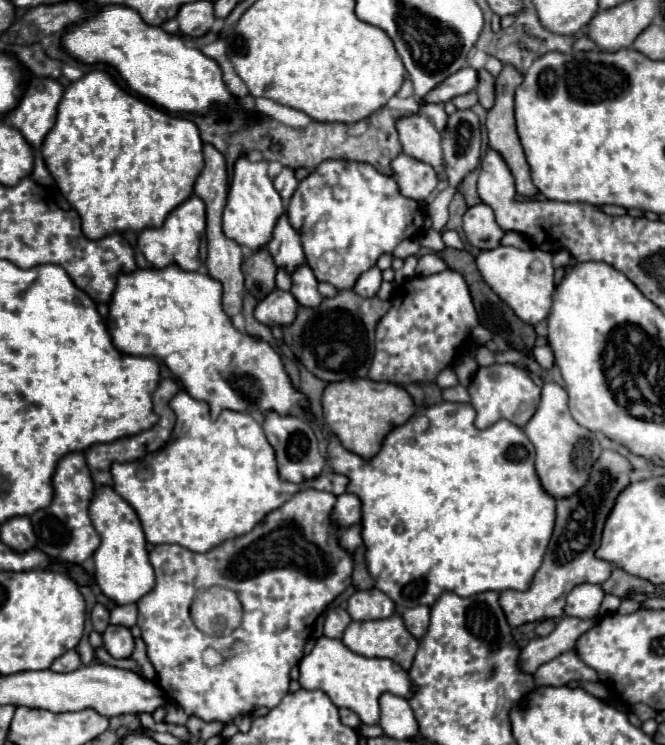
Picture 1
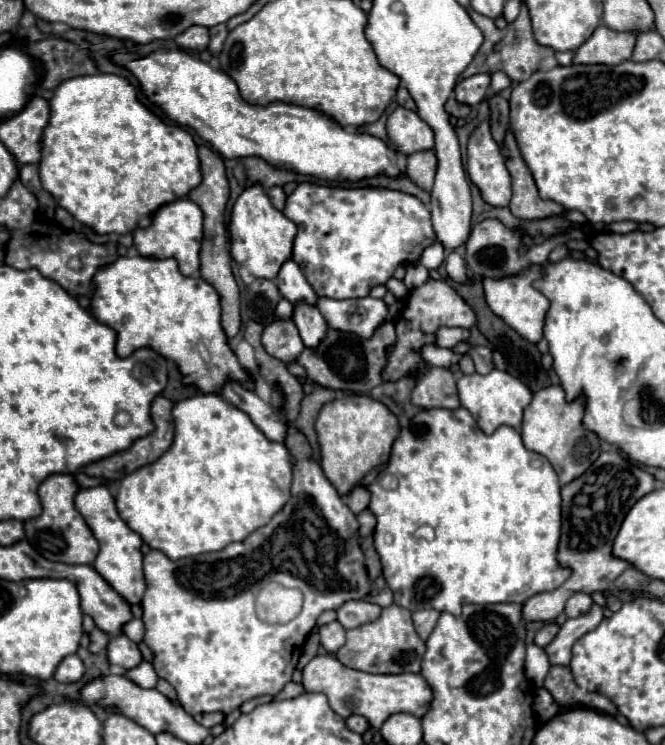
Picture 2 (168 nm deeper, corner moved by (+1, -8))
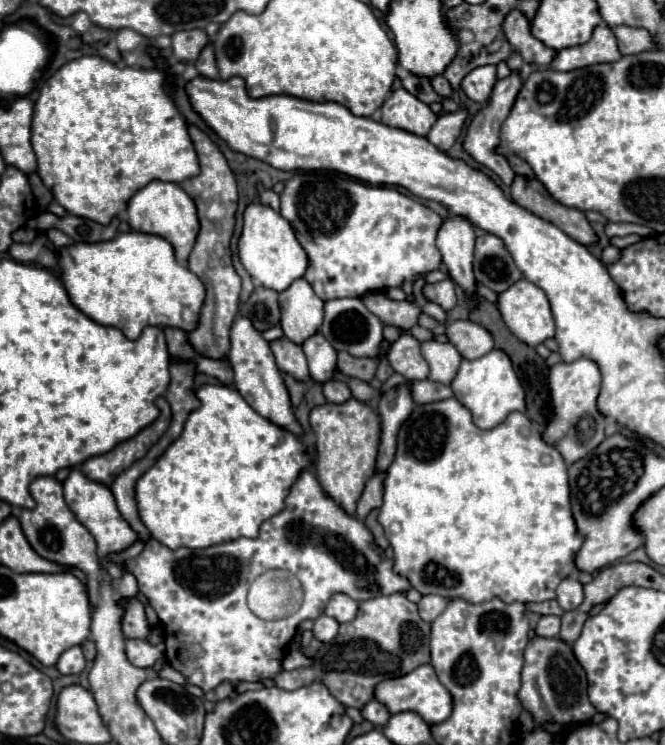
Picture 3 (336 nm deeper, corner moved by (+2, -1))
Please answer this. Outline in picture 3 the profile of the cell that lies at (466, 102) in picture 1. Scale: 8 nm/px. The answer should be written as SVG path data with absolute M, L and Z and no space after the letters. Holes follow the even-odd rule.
M436 75L436 77L432 77L430 81L432 81L432 87L434 87L434 91L436 91L438 95L442 95L442 97L450 97L452 87L450 87L450 83L444 79L444 75Z

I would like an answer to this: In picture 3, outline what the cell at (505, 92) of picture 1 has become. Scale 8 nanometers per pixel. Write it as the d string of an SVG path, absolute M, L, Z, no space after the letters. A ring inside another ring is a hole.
M516 177L510 189L512 189L512 199L520 207L524 207L530 213L554 223L574 241L578 241L586 247L598 243L598 235L594 233L594 229L588 223L588 219L584 217L584 213L580 209L572 209L572 207L566 207L566 205L558 203L546 191L546 187L540 181L536 181L536 179L530 181L526 177Z

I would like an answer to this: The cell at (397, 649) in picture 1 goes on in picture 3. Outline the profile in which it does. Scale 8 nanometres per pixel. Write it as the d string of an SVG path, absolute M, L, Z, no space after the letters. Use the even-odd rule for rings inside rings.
M394 593L388 597L374 597L360 601L358 615L350 623L342 623L334 641L320 647L314 655L314 663L294 671L280 671L274 683L280 689L298 689L312 683L322 683L328 687L330 695L342 705L362 709L374 699L374 689L378 683L394 677L402 677L416 667L430 663L430 623L422 621L416 603L408 601L406 595Z

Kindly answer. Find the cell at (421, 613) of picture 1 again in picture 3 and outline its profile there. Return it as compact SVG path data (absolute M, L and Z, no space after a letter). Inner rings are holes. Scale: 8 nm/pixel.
M424 595L418 603L418 611L420 611L420 617L428 623L432 623L444 609L446 609L448 601L444 597L438 597L438 595Z

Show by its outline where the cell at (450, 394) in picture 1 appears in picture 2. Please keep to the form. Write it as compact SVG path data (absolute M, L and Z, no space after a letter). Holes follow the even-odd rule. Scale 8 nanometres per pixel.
M431 368L419 378L411 402L421 408L459 408L455 374L449 368Z

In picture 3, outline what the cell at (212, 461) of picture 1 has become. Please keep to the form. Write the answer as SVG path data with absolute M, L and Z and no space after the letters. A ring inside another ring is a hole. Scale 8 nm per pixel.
M204 385L196 391L198 399L200 399L200 407L188 417L186 425L184 425L184 431L182 435L164 451L164 455L138 479L136 483L136 501L138 501L138 513L140 513L140 519L142 523L148 527L150 535L160 541L162 545L170 547L170 549L178 549L178 547L190 547L190 549L206 549L210 545L220 545L220 543L226 543L226 541L234 541L238 537L258 537L258 529L260 525L274 517L276 513L280 513L284 509L284 499L286 495L290 493L290 487L294 485L294 481L298 479L298 475L310 467L316 459L316 449L312 445L312 451L310 447L306 445L306 441L302 441L298 435L294 435L292 431L288 429L282 429L278 425L274 425L272 421L264 419L262 415L258 415L246 401L244 397L234 389L234 387L226 387L226 385Z

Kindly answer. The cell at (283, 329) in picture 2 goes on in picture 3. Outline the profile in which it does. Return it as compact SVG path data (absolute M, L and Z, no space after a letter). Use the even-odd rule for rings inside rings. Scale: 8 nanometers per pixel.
M286 337L272 341L270 343L272 353L276 357L276 365L280 371L292 375L298 381L308 381L308 365L306 365L306 357L302 353L302 347L288 341Z

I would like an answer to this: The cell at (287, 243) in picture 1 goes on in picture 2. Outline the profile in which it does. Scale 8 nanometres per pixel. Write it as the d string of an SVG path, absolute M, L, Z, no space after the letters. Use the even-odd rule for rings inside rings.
M293 258L287 260L287 264L283 264L283 268L279 268L279 276L277 276L275 284L279 286L279 292L291 304L295 304L299 300L305 300L309 304L317 302L315 290L307 284L307 280L303 276L303 270L299 268L299 264Z

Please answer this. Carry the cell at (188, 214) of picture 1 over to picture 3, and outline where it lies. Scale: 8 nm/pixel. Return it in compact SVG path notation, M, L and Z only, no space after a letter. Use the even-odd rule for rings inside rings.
M152 181L150 185L146 185L138 193L134 193L134 197L128 201L126 213L128 213L128 225L134 231L164 237L174 247L176 261L180 265L186 263L186 259L194 247L196 235L198 235L198 215L196 215L194 201L184 193L184 189L178 183Z

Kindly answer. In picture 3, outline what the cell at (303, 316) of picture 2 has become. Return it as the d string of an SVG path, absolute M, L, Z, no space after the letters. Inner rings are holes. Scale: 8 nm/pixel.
M316 333L310 339L306 339L302 349L308 359L312 381L316 383L330 381L332 375L336 373L336 349L322 337L322 333Z

